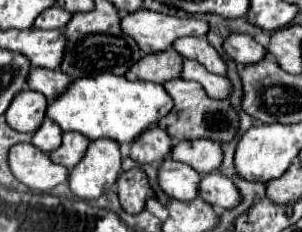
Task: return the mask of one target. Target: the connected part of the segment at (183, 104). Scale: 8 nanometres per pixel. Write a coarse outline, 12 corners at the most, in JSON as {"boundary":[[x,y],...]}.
{"boundary":[[164,83],[174,109],[158,121],[172,139],[230,141],[238,115],[198,83]]}

